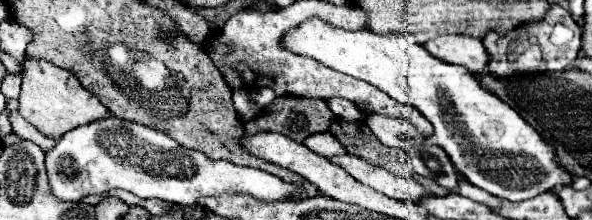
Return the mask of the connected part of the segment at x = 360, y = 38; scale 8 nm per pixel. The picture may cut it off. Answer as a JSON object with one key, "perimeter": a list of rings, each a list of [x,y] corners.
{"perimeter":[[[314,16],[314,18],[308,18],[306,22],[302,22],[300,26],[284,32],[282,46],[292,54],[308,56],[336,72],[364,80],[364,82],[372,84],[374,88],[386,92],[390,98],[410,106],[410,108],[416,108],[434,128],[430,142],[434,146],[440,146],[450,156],[454,168],[460,170],[460,174],[472,186],[478,186],[496,198],[510,200],[510,202],[522,202],[532,196],[538,196],[540,192],[552,190],[554,186],[564,186],[564,184],[572,182],[570,172],[558,164],[554,146],[548,144],[516,110],[512,110],[498,96],[494,96],[492,92],[482,88],[482,84],[472,76],[470,70],[434,58],[410,34],[400,34],[400,32],[398,34],[394,34],[394,32],[376,34],[366,28],[348,32],[348,30],[336,28],[336,26]]]}

